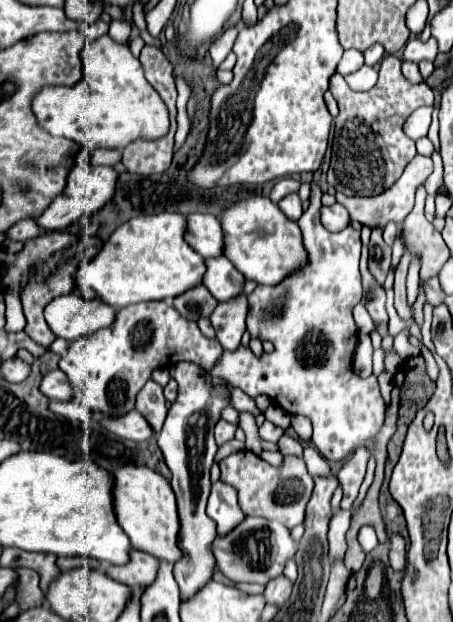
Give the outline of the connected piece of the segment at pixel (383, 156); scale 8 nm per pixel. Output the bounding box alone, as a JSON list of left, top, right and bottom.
[330,55,434,196]

